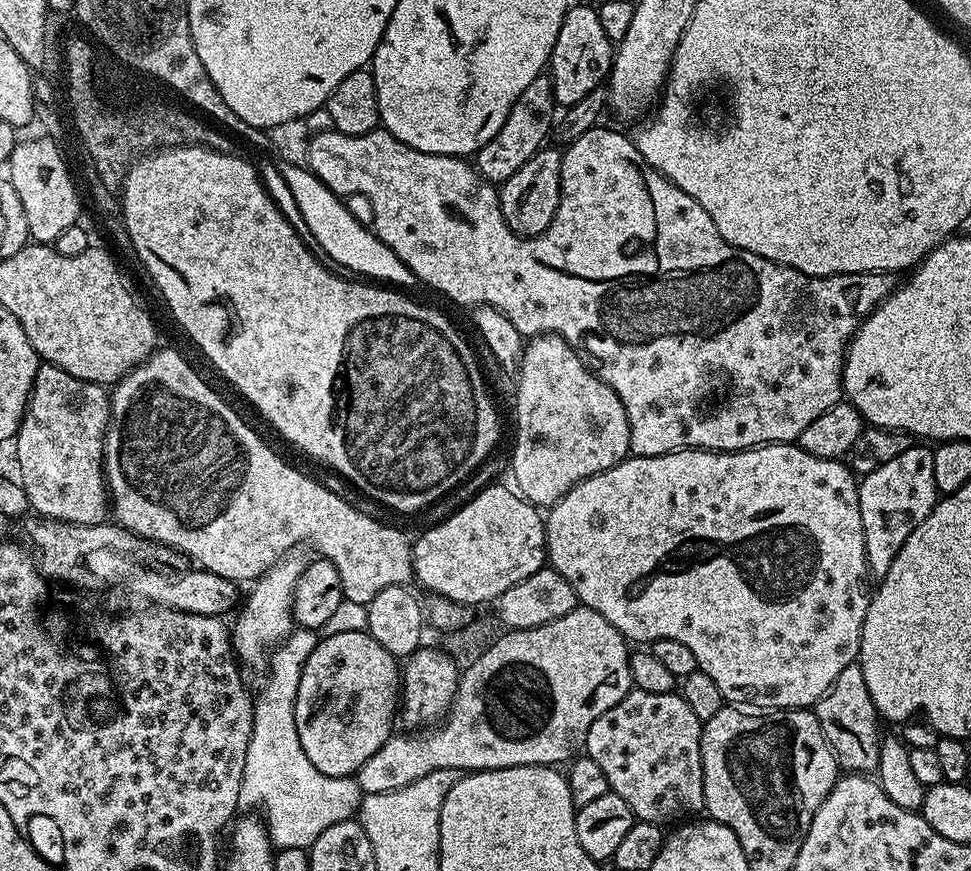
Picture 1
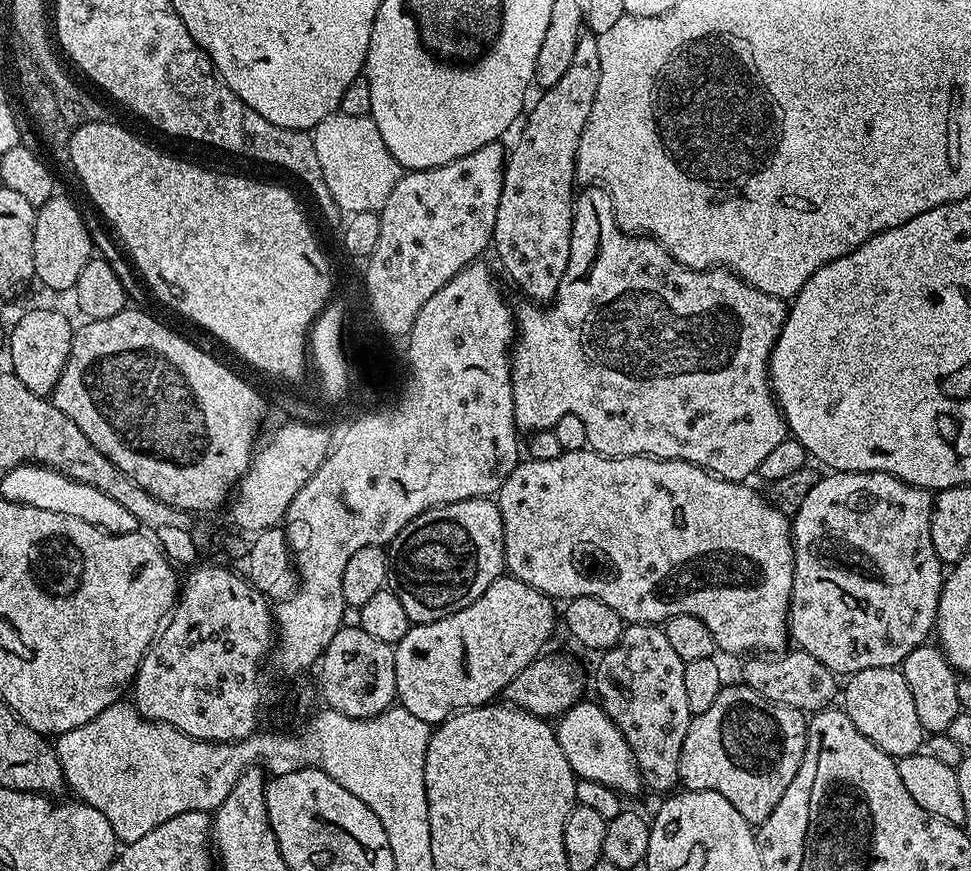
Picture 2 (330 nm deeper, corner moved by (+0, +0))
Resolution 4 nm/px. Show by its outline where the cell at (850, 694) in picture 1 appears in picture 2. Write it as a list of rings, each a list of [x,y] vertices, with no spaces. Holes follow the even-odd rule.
[[[784,650],[779,654],[756,654],[745,659],[748,661],[744,664],[743,683],[770,702],[796,708],[805,714],[820,712],[829,707],[835,701],[832,699],[835,696],[837,699],[838,696],[837,673],[822,666],[822,662],[814,658],[814,654],[806,654],[799,650],[788,651]]]

